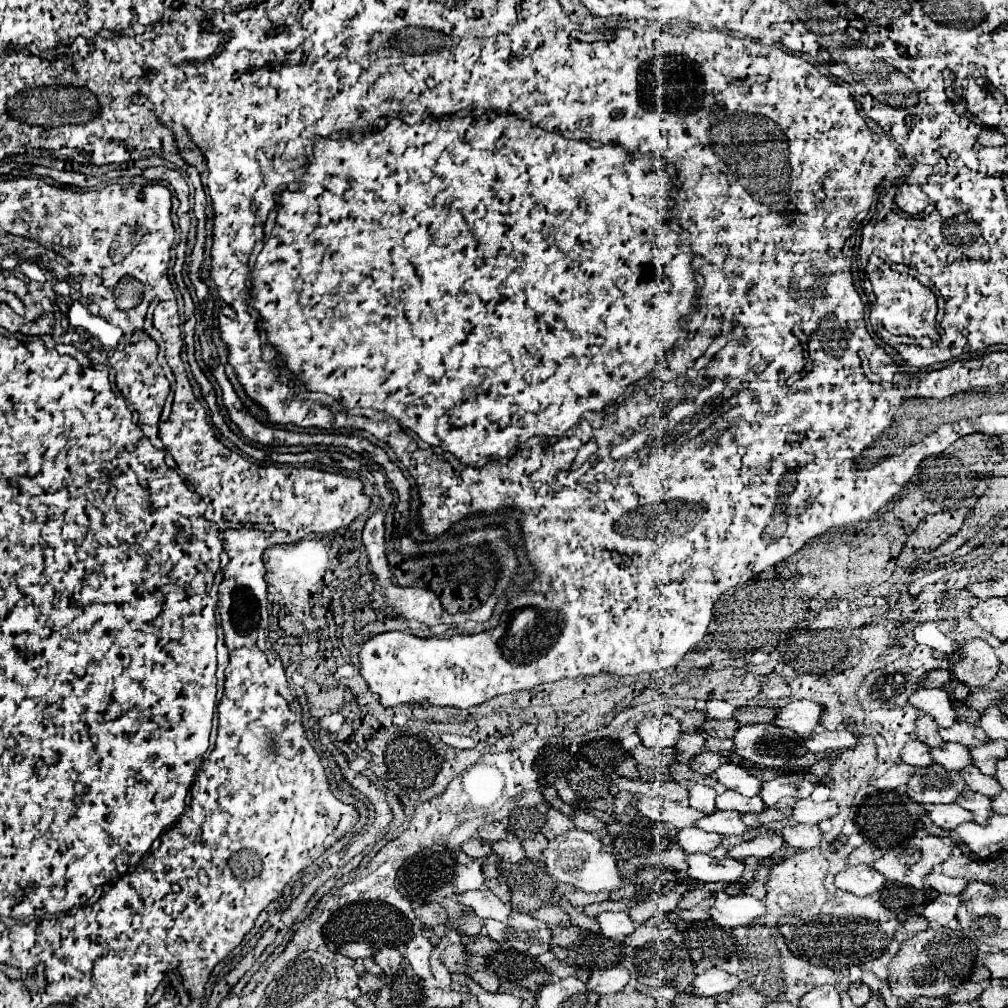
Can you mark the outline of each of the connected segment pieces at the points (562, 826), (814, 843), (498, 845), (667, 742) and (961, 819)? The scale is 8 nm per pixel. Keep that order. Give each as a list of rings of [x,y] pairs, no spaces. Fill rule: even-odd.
[[[550,807],[550,809],[546,811],[546,823],[542,825],[540,833],[542,833],[546,839],[554,839],[554,837],[558,837],[558,835],[562,835],[562,833],[566,833],[566,831],[570,831],[570,829],[574,829],[572,819],[566,817],[566,815],[562,815],[562,813],[556,811],[554,807]]]
[[[786,825],[780,831],[782,839],[786,841],[786,845],[796,847],[796,849],[814,849],[820,845],[822,833],[816,825]]]
[[[515,837],[492,843],[492,851],[498,855],[500,861],[508,861],[508,863],[518,863],[526,857],[520,841]]]
[[[670,715],[642,719],[636,727],[636,733],[642,745],[646,747],[658,747],[658,749],[674,747],[680,735],[680,723]]]
[[[952,803],[952,805],[930,805],[926,809],[926,815],[930,817],[930,821],[946,831],[956,829],[960,823],[968,823],[972,821],[972,813],[964,811],[960,805]]]

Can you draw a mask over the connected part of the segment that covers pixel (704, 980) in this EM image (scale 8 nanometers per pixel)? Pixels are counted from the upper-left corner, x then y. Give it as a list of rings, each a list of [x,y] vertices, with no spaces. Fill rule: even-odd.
[[[708,969],[704,973],[700,973],[694,983],[692,983],[692,995],[698,997],[718,997],[724,993],[730,993],[736,985],[738,985],[738,977],[724,973],[720,969]]]

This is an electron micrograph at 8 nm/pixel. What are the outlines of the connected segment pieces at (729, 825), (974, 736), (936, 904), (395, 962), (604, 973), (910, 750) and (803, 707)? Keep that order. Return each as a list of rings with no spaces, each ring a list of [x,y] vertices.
[[[714,811],[712,815],[704,815],[694,825],[702,831],[714,831],[718,835],[742,835],[746,831],[746,825],[736,811]]]
[[[956,721],[952,727],[948,727],[948,729],[940,729],[938,733],[940,733],[940,737],[942,737],[944,741],[962,743],[964,747],[974,747],[974,745],[988,743],[984,731],[982,731],[978,725],[972,725],[972,723]]]
[[[938,895],[930,903],[926,903],[922,917],[938,925],[948,925],[956,917],[958,907],[960,907],[960,899],[956,895]]]
[[[382,947],[376,955],[374,955],[374,963],[382,967],[386,977],[394,977],[400,969],[402,963],[402,953],[394,947]]]
[[[608,967],[608,969],[596,969],[592,971],[586,987],[598,995],[606,993],[618,993],[628,983],[630,973],[624,967]]]
[[[908,741],[900,751],[900,759],[912,767],[926,767],[932,763],[932,757],[928,751],[930,751],[928,745],[920,741]]]
[[[792,701],[786,707],[776,711],[774,717],[774,725],[776,727],[786,727],[796,731],[800,737],[808,737],[820,723],[820,715],[822,715],[822,707],[814,701]]]

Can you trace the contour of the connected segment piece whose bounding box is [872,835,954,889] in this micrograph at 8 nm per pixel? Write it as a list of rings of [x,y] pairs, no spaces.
[[[912,837],[910,841],[888,849],[878,861],[872,863],[872,867],[890,881],[922,889],[924,877],[932,873],[936,865],[944,863],[952,849],[952,841],[944,837]]]

